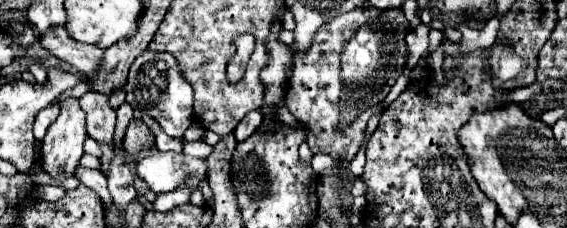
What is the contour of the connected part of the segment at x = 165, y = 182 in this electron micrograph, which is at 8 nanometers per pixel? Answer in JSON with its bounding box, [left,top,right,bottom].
[136,152,206,206]

